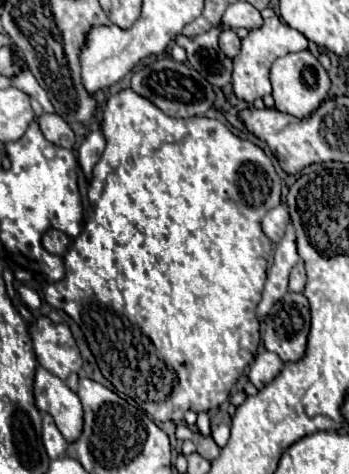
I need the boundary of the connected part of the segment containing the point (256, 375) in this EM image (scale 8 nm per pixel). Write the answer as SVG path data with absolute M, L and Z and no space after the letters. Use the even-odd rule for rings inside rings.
M259 350L259 354L255 356L251 370L249 370L249 380L255 384L257 390L261 390L265 384L269 384L283 368L283 362L277 354L267 352L267 350Z

